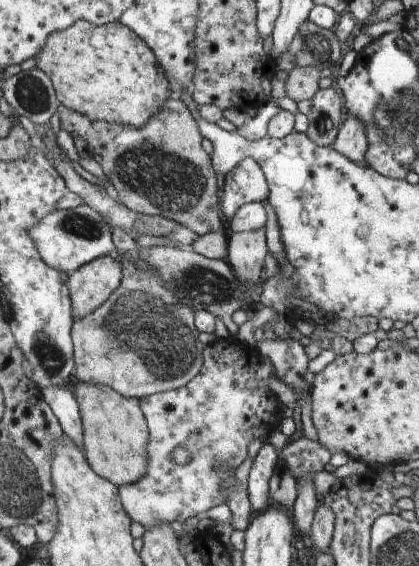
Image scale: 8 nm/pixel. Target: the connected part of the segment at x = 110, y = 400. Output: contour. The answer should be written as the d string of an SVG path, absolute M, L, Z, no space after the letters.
M76 380L71 386L81 411L83 449L89 465L118 487L140 480L148 471L149 426L138 400L126 399L117 390L100 384Z

